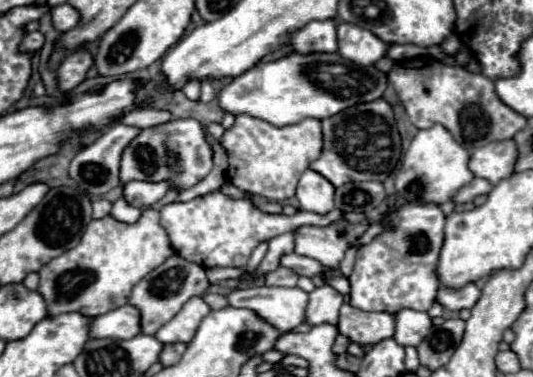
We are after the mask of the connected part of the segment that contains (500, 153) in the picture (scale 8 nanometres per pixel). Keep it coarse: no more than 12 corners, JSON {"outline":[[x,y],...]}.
{"outline":[[514,141],[470,153],[468,169],[492,185],[514,171]]}

